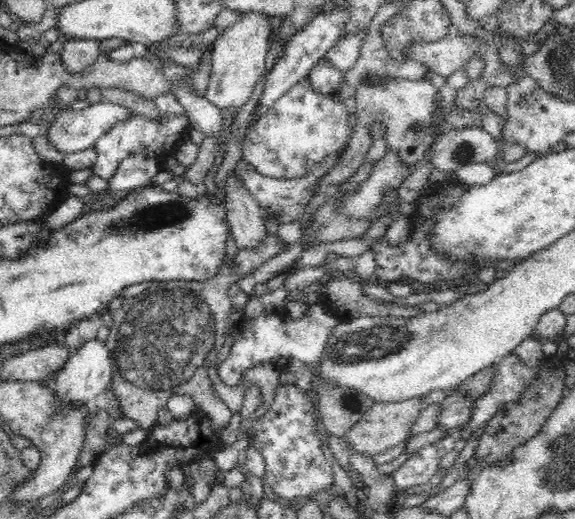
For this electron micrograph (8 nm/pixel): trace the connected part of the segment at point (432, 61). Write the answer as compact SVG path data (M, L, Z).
M452 32L434 43L416 43L405 55L423 63L428 71L448 77L460 70L470 56L478 54L480 45L480 40L474 36Z

